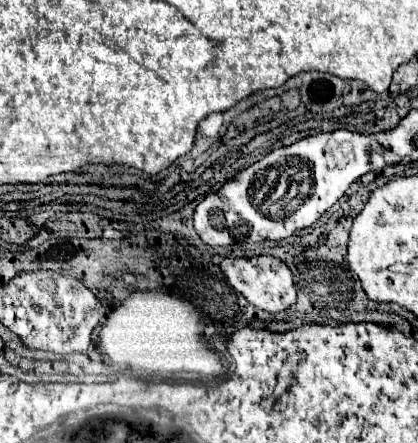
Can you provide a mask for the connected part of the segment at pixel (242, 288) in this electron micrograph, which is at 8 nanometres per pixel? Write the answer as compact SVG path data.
M270 254L252 258L226 258L226 264L222 264L222 268L226 270L234 290L240 292L256 308L262 308L266 312L282 312L296 302L296 288L292 282L290 268Z

